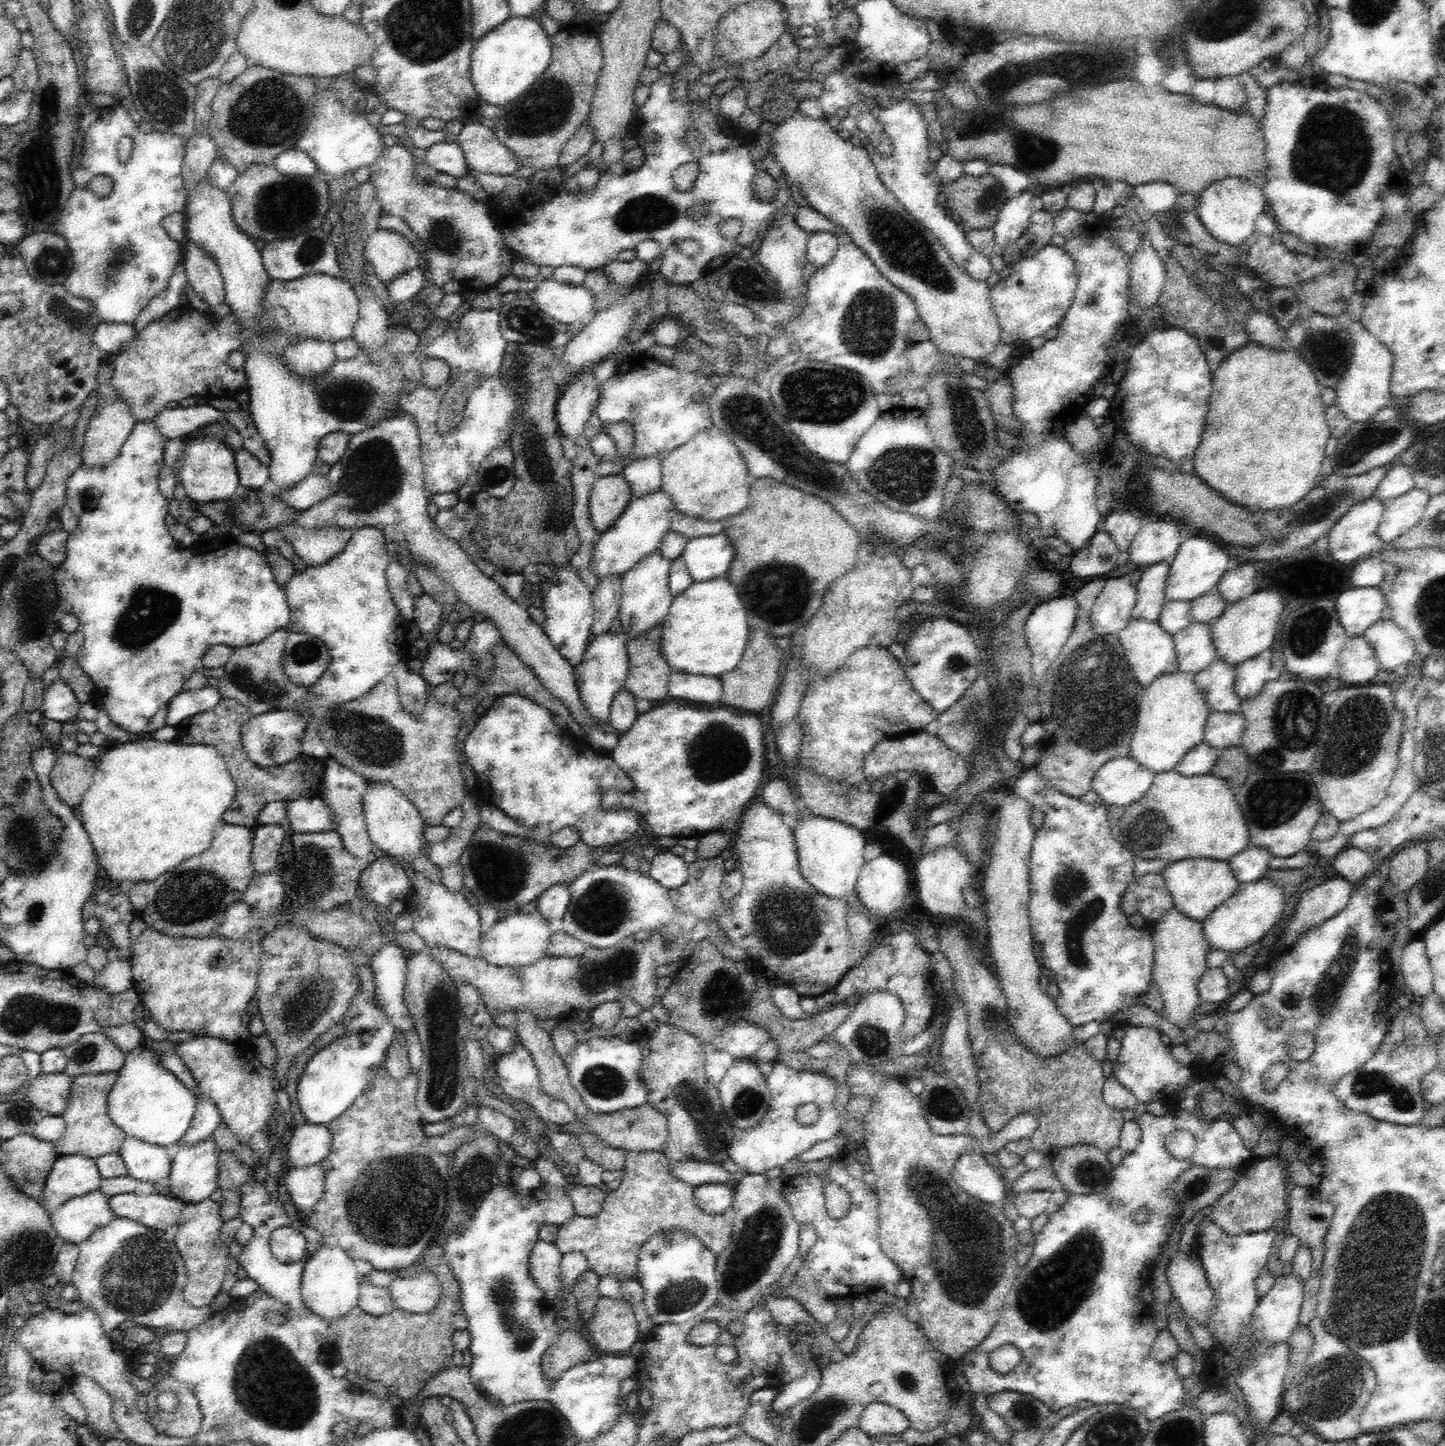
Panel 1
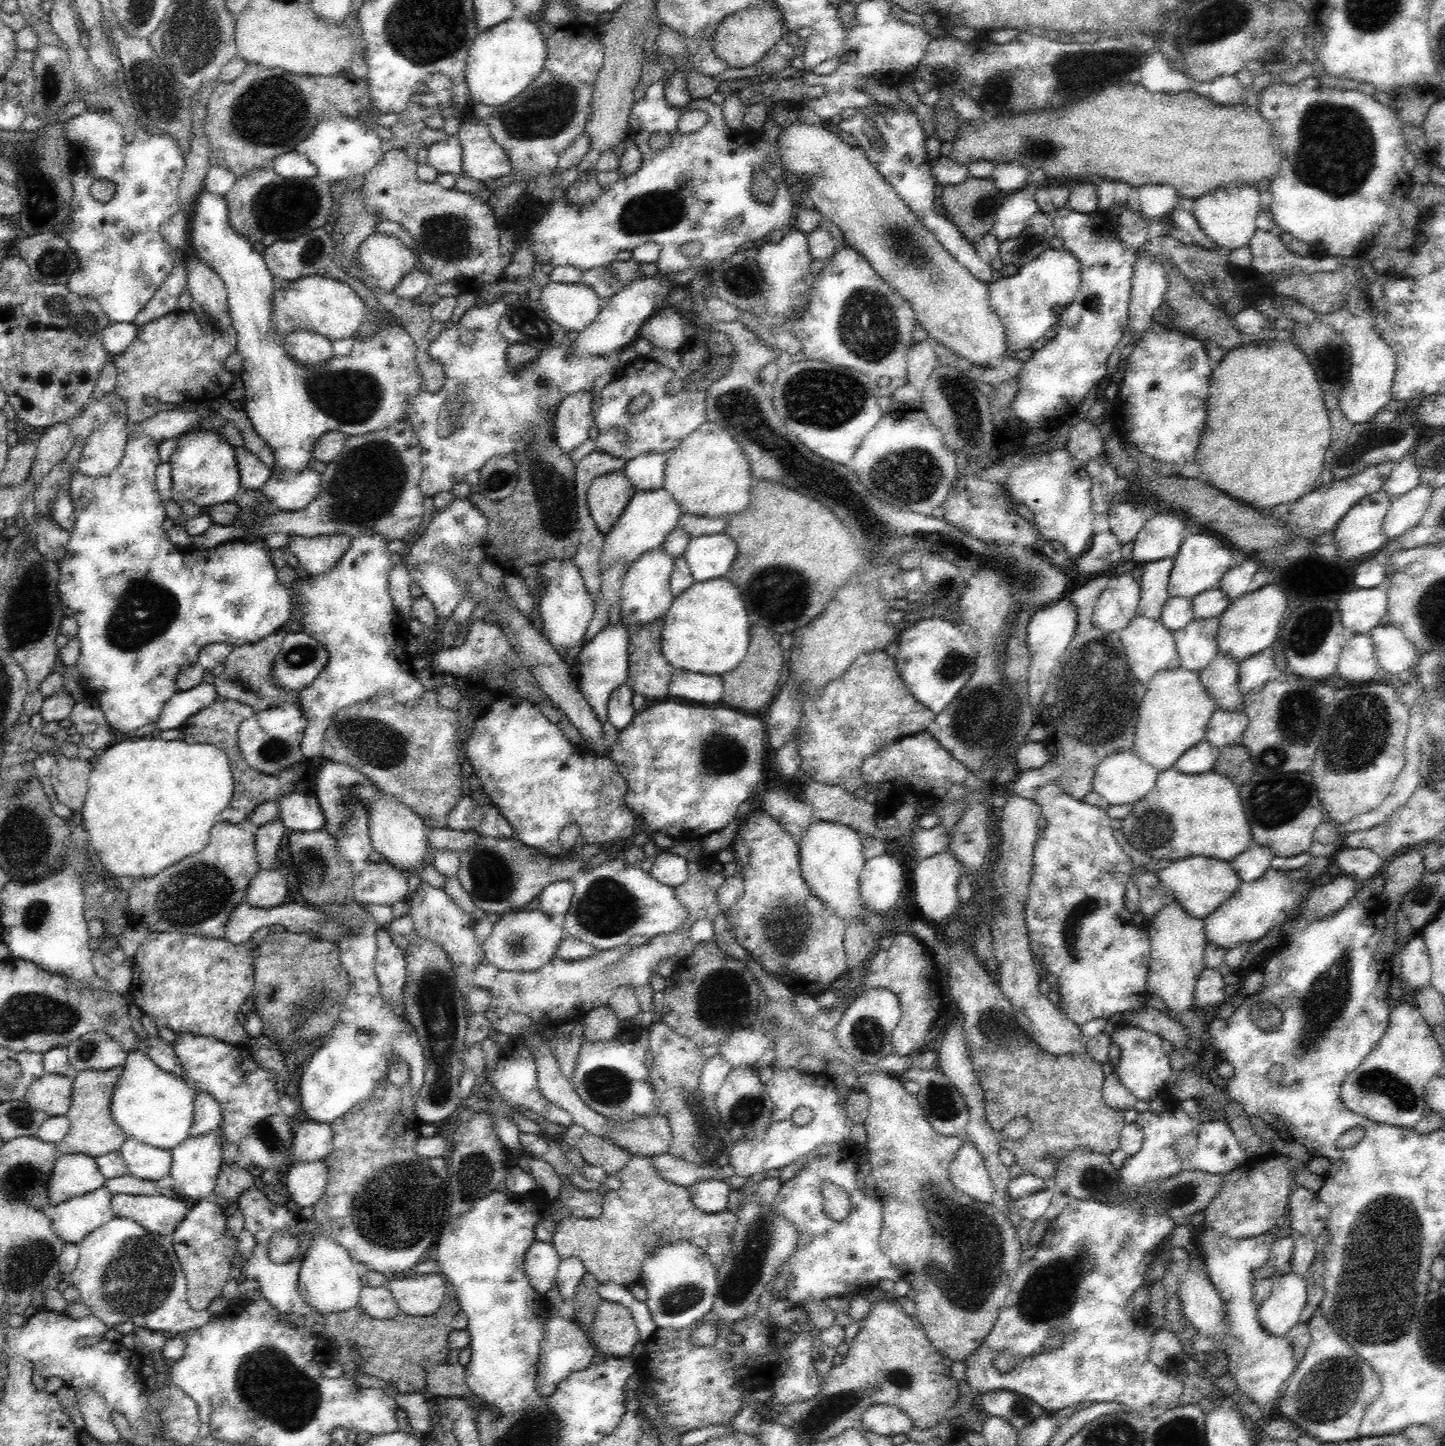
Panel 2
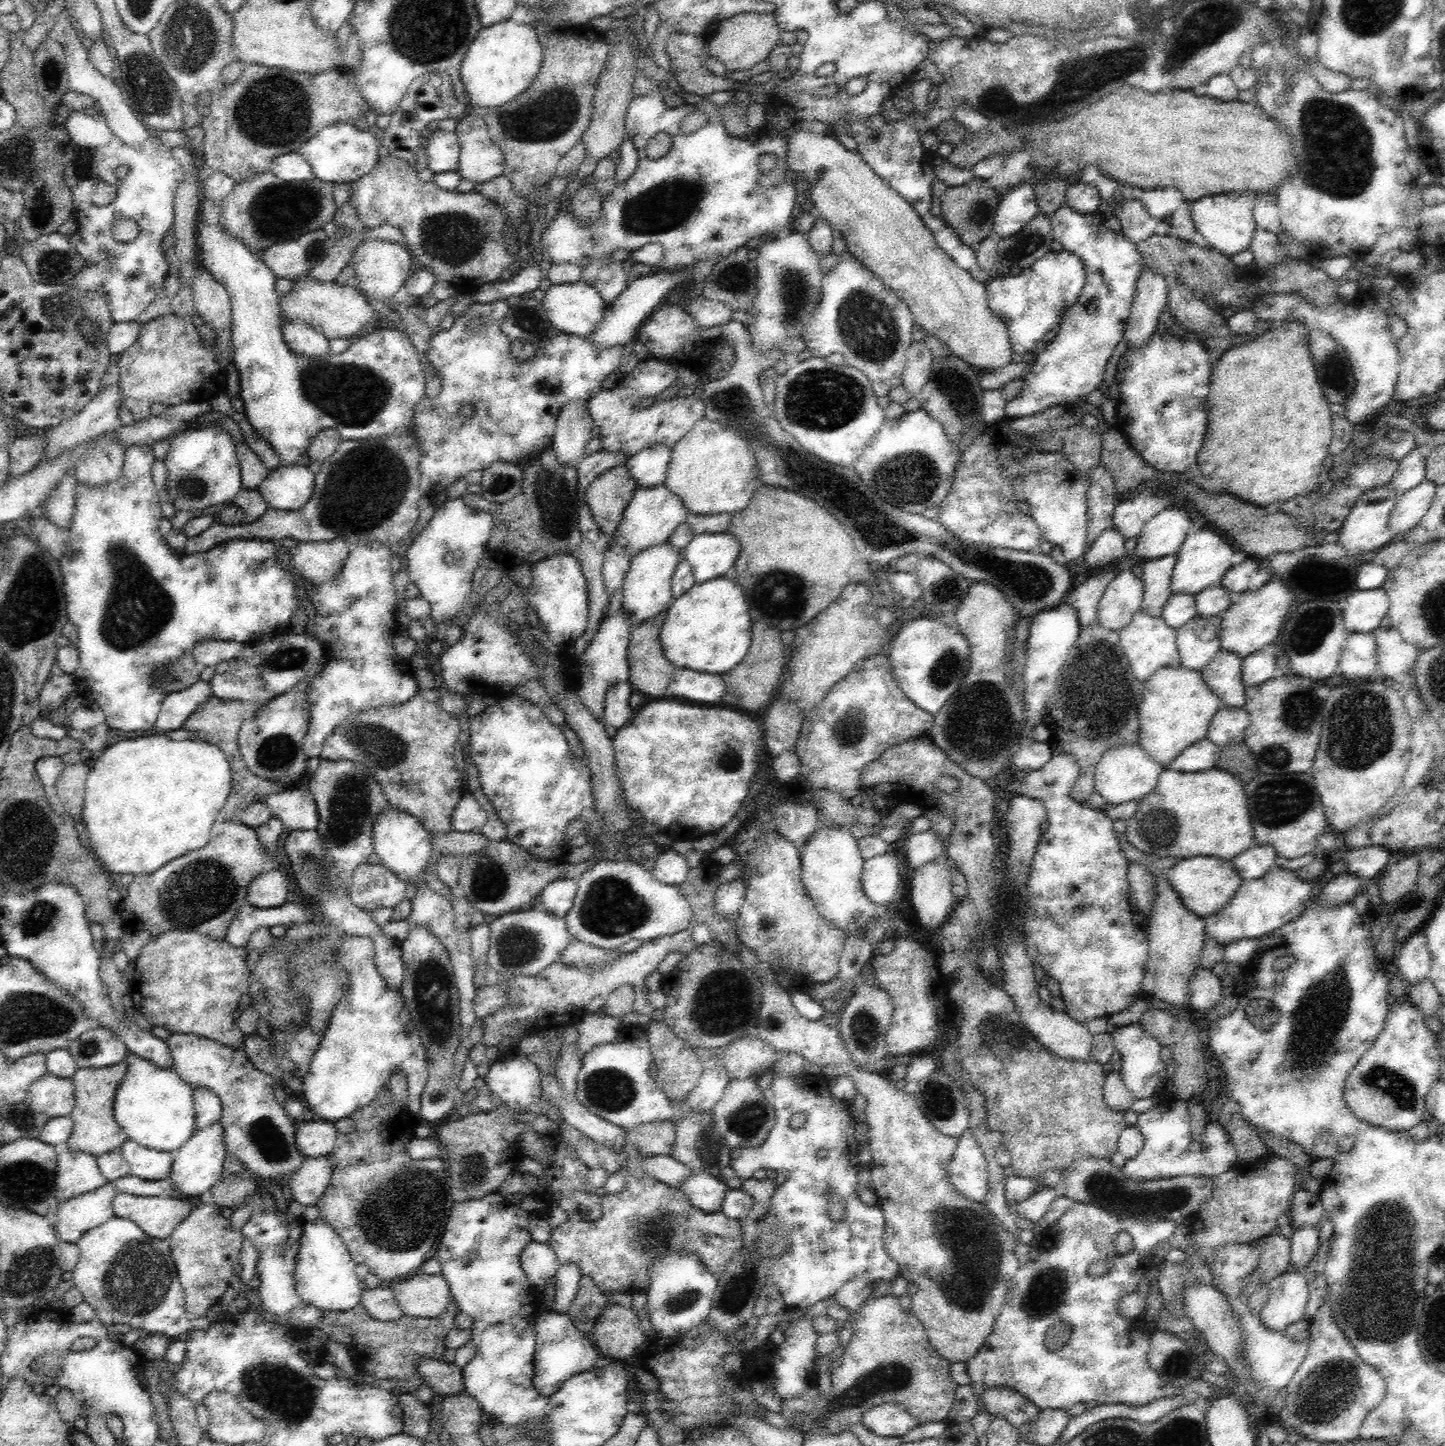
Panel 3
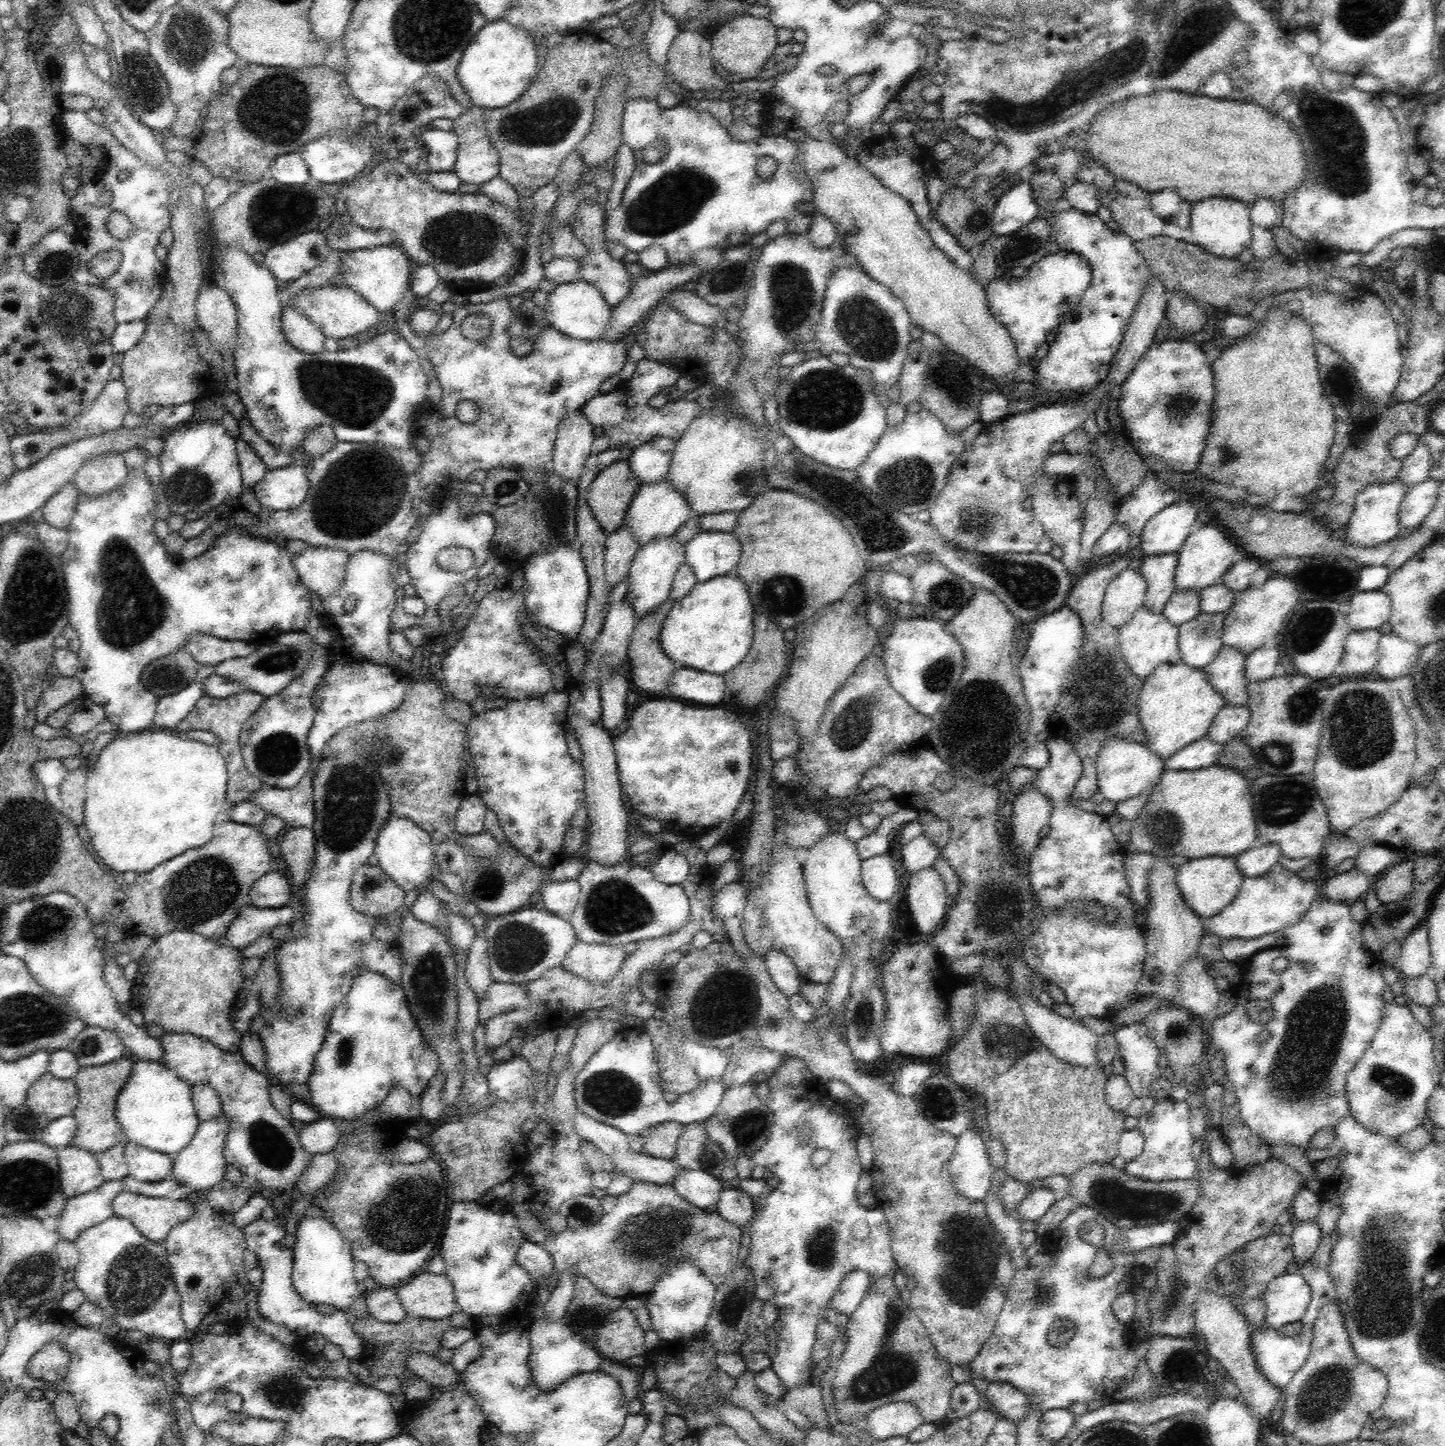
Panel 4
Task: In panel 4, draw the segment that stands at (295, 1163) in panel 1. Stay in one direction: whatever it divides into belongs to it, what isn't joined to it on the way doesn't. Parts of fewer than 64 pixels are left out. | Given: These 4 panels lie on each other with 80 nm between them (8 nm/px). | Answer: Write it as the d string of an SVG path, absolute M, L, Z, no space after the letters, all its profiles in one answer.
M324 1118L306 1123L299 1133L299 1142L311 1155L332 1151L342 1136L337 1125L336 1122Z

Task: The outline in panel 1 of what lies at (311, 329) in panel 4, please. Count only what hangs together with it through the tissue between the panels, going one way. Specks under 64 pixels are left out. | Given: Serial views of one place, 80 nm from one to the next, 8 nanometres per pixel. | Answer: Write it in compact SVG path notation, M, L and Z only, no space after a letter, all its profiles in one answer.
M303 338L286 347L280 361L288 367L288 371L313 381L315 376L326 372L337 361L337 356L333 343Z

